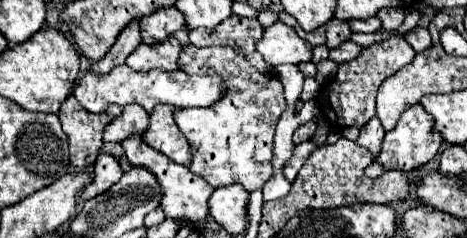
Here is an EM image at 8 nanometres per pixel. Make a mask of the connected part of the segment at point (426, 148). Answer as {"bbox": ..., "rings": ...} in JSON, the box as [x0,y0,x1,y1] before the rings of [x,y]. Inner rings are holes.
{"bbox":[366,105,444,179],"rings":[[[412,105],[412,107],[408,107],[408,111],[402,113],[398,125],[390,133],[386,133],[384,143],[382,143],[382,153],[366,169],[366,177],[376,179],[384,171],[392,171],[392,169],[402,171],[402,173],[416,171],[422,165],[430,163],[438,155],[442,143],[444,143],[442,135],[440,133],[434,133],[434,121],[432,121],[432,117],[422,109],[422,105]]]}

